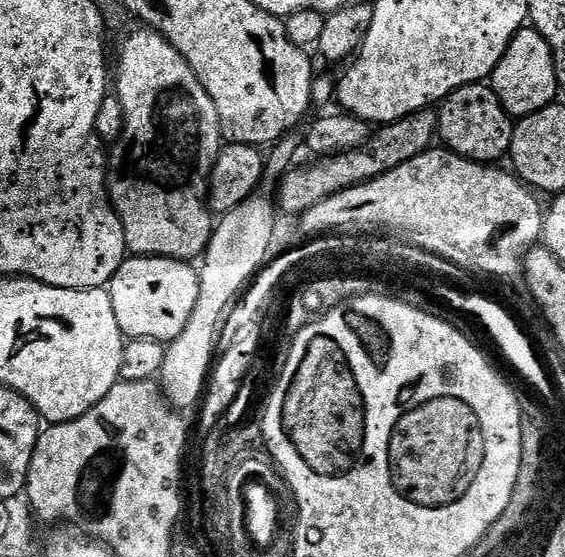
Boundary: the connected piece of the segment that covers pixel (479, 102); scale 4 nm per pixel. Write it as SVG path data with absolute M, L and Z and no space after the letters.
M473 84L463 86L449 94L438 106L438 138L447 149L461 158L468 158L471 162L496 164L500 157L507 155L512 149L512 137L516 131L514 119L506 113L504 105L498 100L495 90L488 84Z

